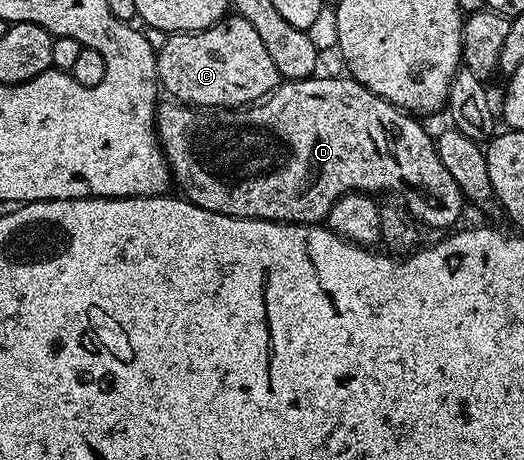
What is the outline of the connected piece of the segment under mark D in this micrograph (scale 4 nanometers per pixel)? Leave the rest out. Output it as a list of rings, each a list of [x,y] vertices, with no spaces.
[[[343,76],[344,78],[320,77],[303,78],[297,82],[281,81],[280,85],[267,98],[243,108],[220,108],[213,112],[208,108],[185,106],[184,103],[175,100],[161,101],[156,112],[156,132],[160,140],[160,147],[164,149],[168,166],[172,170],[175,185],[177,187],[180,185],[179,193],[186,196],[188,201],[196,206],[206,208],[210,212],[229,214],[235,218],[261,218],[267,222],[320,224],[327,219],[330,208],[334,208],[334,204],[342,196],[354,193],[380,196],[383,190],[396,190],[399,188],[400,182],[404,182],[402,205],[412,213],[412,217],[421,227],[433,226],[436,230],[445,229],[444,231],[455,227],[457,225],[455,222],[459,220],[464,206],[466,207],[466,199],[462,188],[458,188],[454,176],[450,176],[450,172],[446,172],[446,164],[442,164],[442,160],[438,156],[433,135],[428,135],[424,131],[423,124],[420,123],[423,121],[417,120],[413,115],[401,110],[400,107],[378,97],[377,94],[367,90],[361,82],[356,81],[351,76]]]

